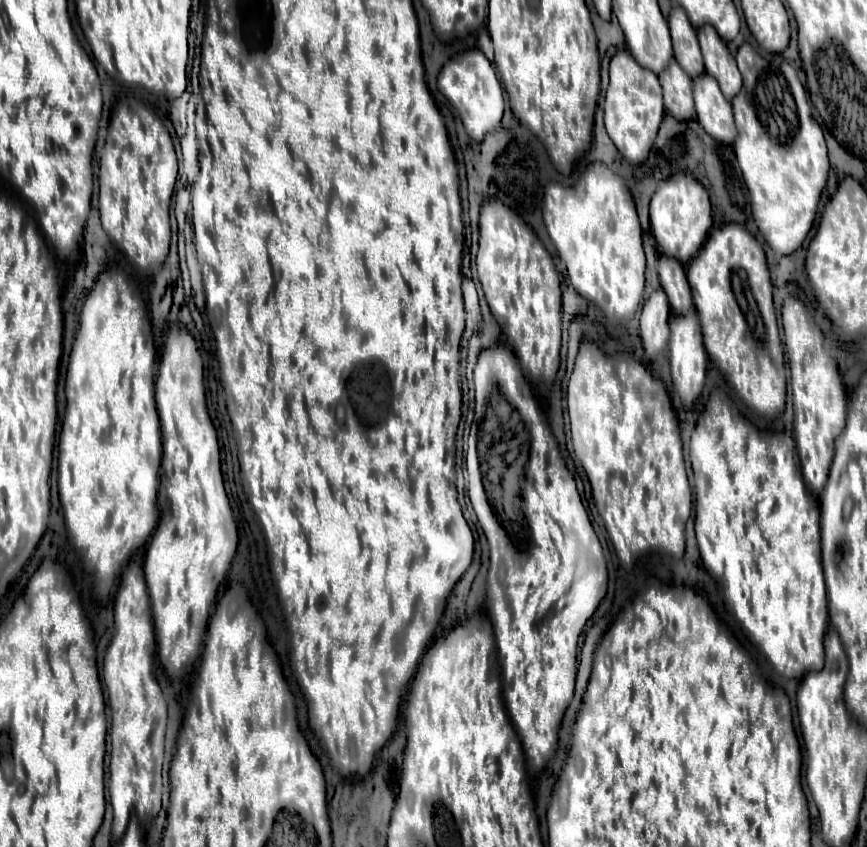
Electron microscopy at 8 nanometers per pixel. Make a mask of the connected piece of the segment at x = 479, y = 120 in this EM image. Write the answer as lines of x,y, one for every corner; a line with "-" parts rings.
470,50
450,60
438,76
438,88
446,96
446,100
456,108
464,130
472,140
482,142
486,134
494,132
500,126
504,114
502,86
494,74
494,68
480,50

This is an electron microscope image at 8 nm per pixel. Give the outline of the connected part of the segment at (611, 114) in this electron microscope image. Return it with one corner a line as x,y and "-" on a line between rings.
616,52
610,62
610,86
606,90
604,102
604,124
614,146
630,164
640,164
646,160
664,114
662,86
658,76
646,68
640,68
628,52

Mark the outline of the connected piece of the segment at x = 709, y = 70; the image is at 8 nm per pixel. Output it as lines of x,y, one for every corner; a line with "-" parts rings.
704,26
698,30
698,42
702,48
706,74
710,74
718,82
724,98
732,100
742,88
742,76
736,68
734,56
728,52
720,36
716,36
716,30
712,26

